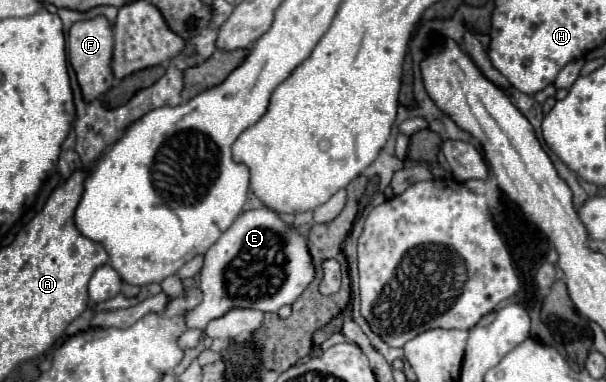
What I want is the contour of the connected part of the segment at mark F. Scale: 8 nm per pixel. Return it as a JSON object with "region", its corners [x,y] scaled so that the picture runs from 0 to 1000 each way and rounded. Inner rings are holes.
{"region":[[[158,42],[149,52],[135,52],[125,58],[116,73],[116,94],[112,94],[112,131],[116,131],[116,168],[125,188],[129,220],[135,230],[139,262],[155,262],[162,251],[168,251],[172,241],[178,241],[188,220],[188,194],[185,194],[185,126],[188,126],[188,89],[185,89],[185,68],[175,52],[175,42]]]}

